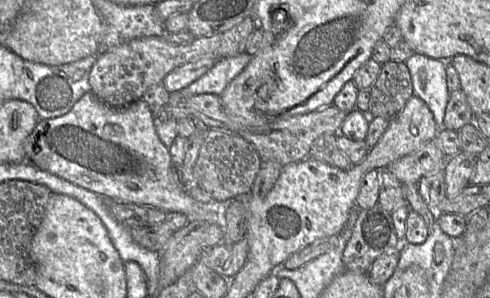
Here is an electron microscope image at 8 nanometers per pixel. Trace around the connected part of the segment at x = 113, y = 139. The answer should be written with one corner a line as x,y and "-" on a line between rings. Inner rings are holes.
90,91
84,94
68,113
39,120
24,143
26,161
102,197
153,206
166,212
180,212
186,215
188,221
219,222
221,212
218,208
195,200
173,177
174,163
169,148
157,134
154,119
149,105
142,99
123,108
113,108

